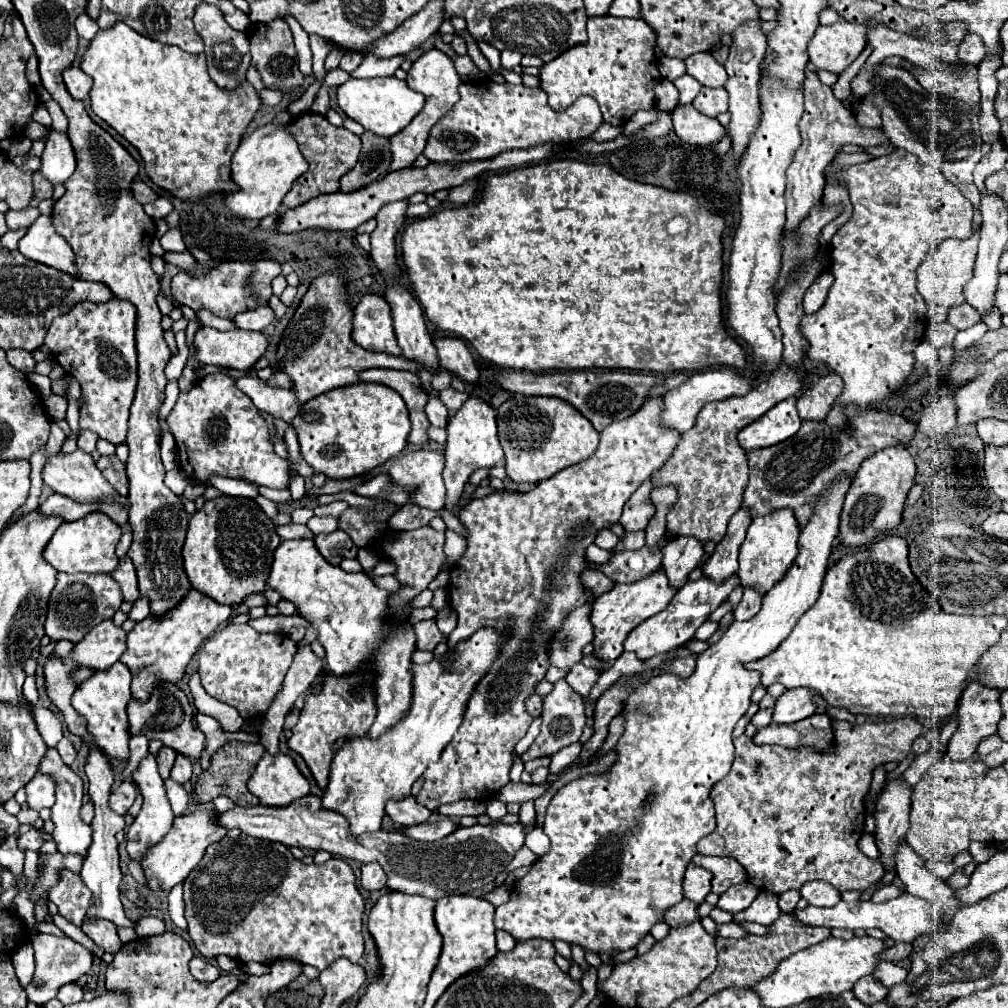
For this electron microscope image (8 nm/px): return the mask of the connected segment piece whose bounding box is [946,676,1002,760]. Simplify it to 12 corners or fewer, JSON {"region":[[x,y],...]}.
{"region":[[970,678],[948,742],[968,760],[1002,716],[1000,690]]}

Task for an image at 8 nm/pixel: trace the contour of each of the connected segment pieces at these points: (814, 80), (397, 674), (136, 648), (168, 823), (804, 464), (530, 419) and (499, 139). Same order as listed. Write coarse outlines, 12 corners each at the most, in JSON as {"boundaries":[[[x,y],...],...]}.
{"boundaries":[[[806,72],[802,146],[786,172],[786,232],[822,200],[844,144],[890,146]],[[282,540],[268,588],[318,630],[336,676],[372,666],[376,720],[412,702],[416,634],[390,592]],[[190,590],[128,632],[132,696],[178,684],[232,606]],[[152,754],[132,782],[144,804],[128,828],[126,848],[140,860],[176,818]],[[848,408],[856,432],[804,420],[778,450],[748,452],[750,518],[816,496],[864,458],[908,446],[910,418]],[[568,402],[498,408],[506,472],[536,484],[590,458],[594,426]],[[460,82],[424,148],[436,164],[588,138],[590,96],[536,88]]]}

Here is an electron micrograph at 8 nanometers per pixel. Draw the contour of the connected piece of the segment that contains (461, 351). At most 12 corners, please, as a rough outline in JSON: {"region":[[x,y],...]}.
{"region":[[434,340],[444,370],[476,384],[478,368],[464,340]]}

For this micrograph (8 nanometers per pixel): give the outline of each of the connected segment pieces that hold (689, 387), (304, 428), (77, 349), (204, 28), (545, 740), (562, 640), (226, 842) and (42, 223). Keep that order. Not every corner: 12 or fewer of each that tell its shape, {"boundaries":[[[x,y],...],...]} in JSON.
{"boundaries":[[[724,368],[694,372],[664,394],[660,426],[686,432],[698,410],[740,396],[750,378]],[[358,382],[302,404],[300,452],[334,480],[402,452],[408,408]],[[80,302],[44,344],[82,388],[80,428],[126,440],[136,308]],[[200,2],[194,26],[208,74],[234,90],[250,66],[248,36],[216,4]],[[558,680],[544,696],[542,732],[524,762],[578,742],[584,700]],[[590,604],[552,638],[550,664],[572,668],[592,642]],[[228,836],[184,880],[212,960],[364,952],[342,858]],[[48,214],[28,228],[18,250],[34,262],[80,278],[70,244]]]}

